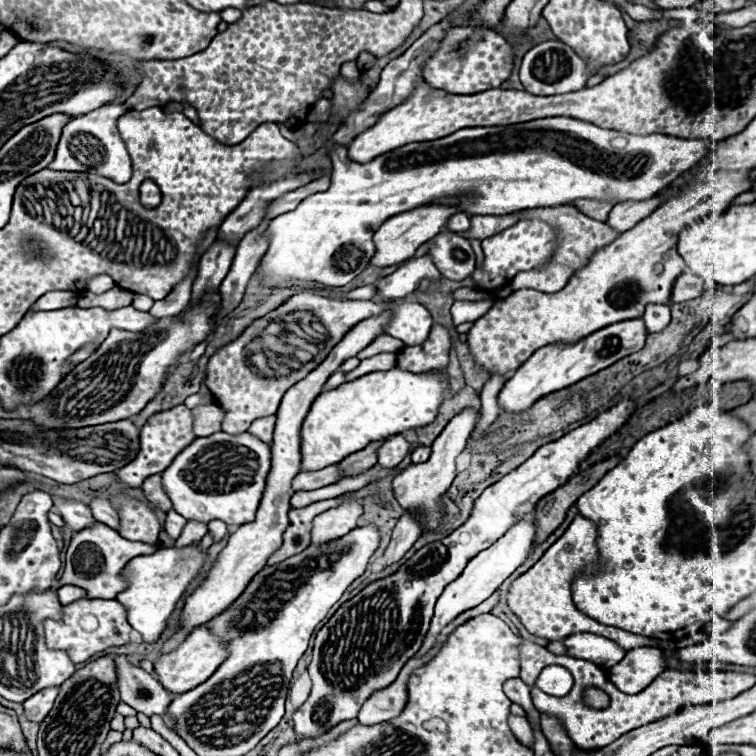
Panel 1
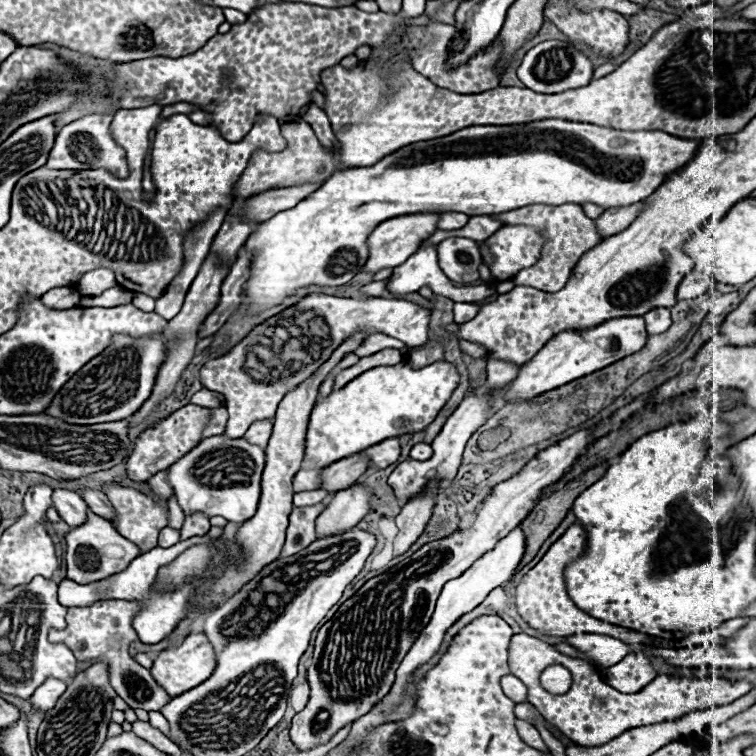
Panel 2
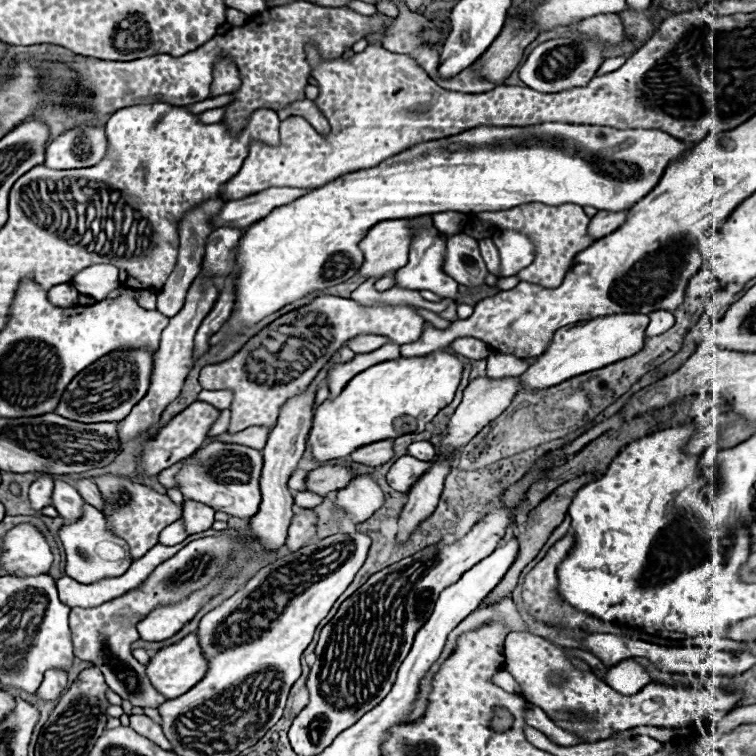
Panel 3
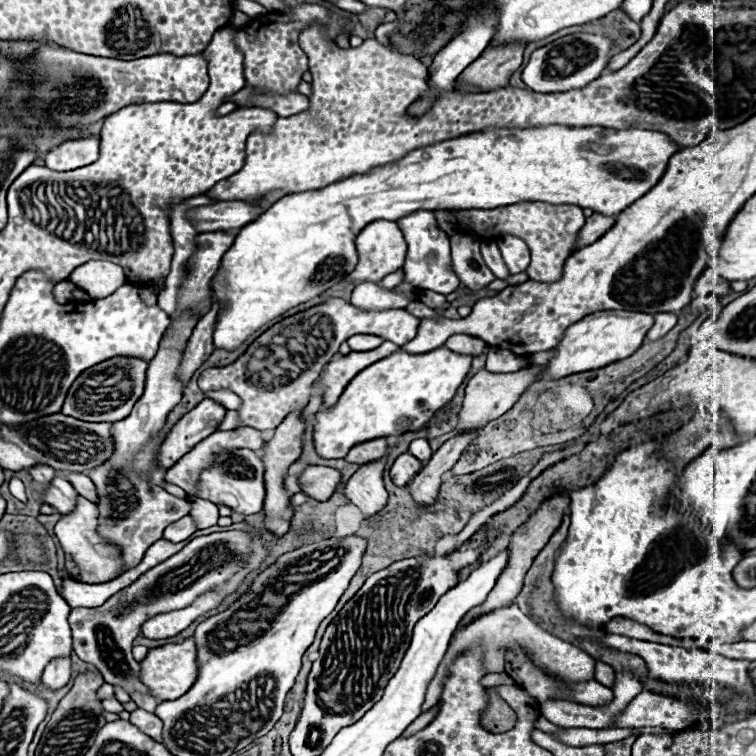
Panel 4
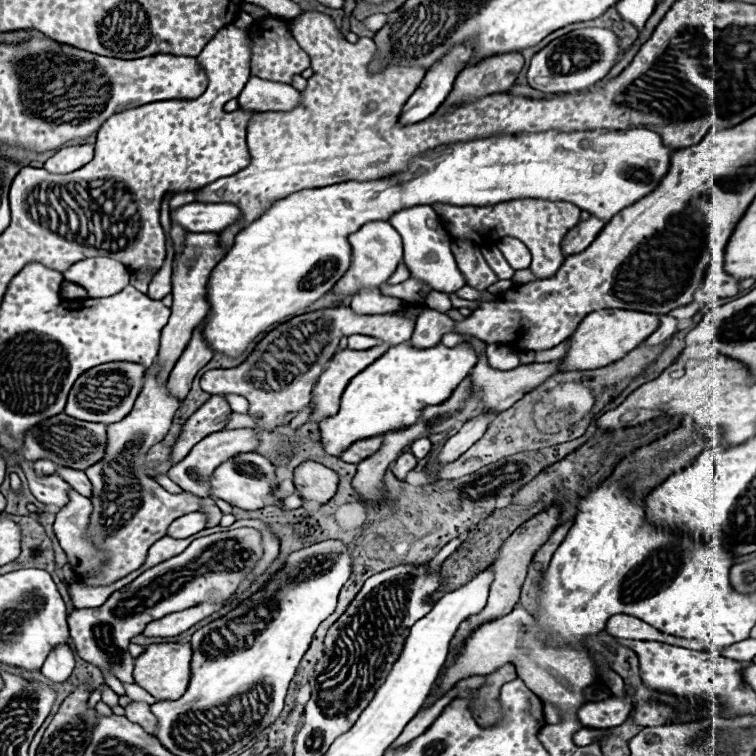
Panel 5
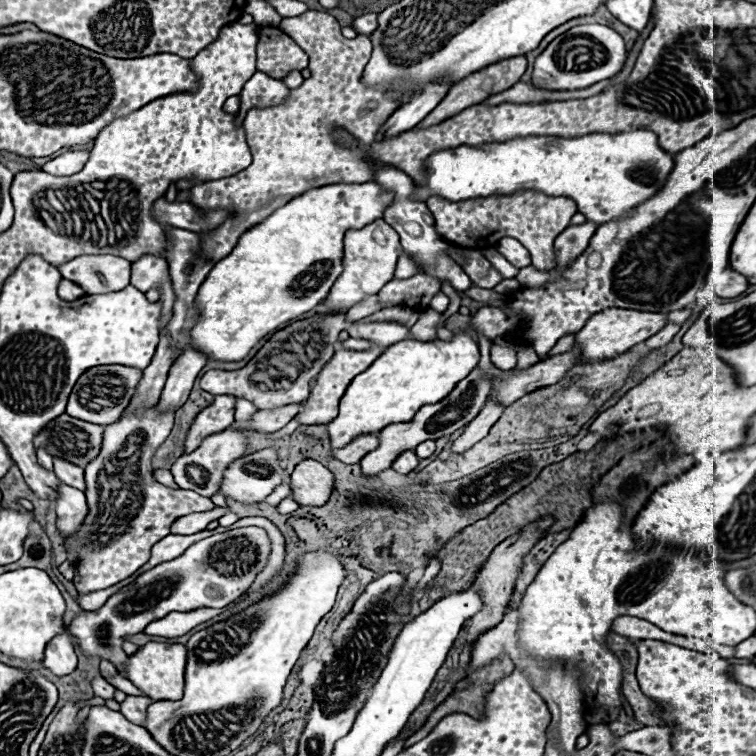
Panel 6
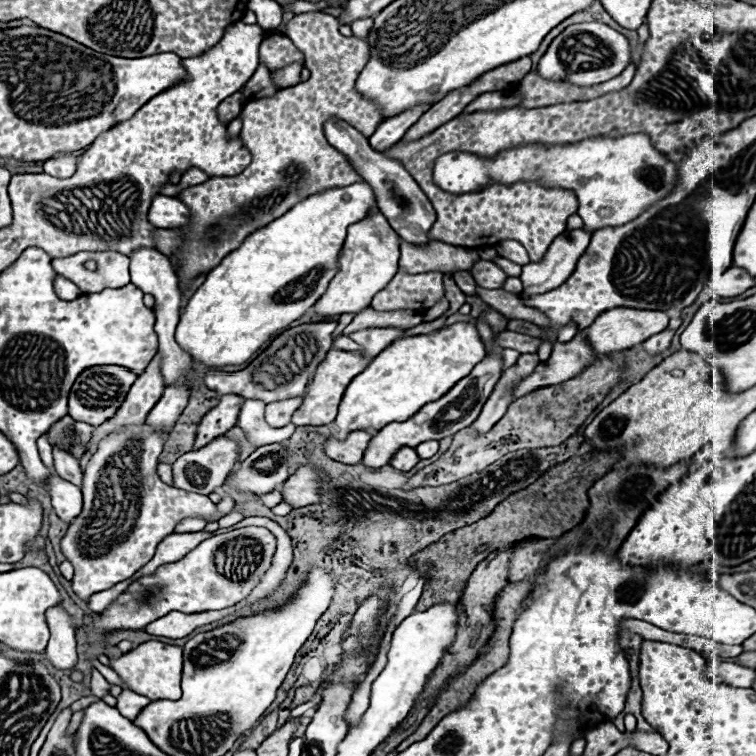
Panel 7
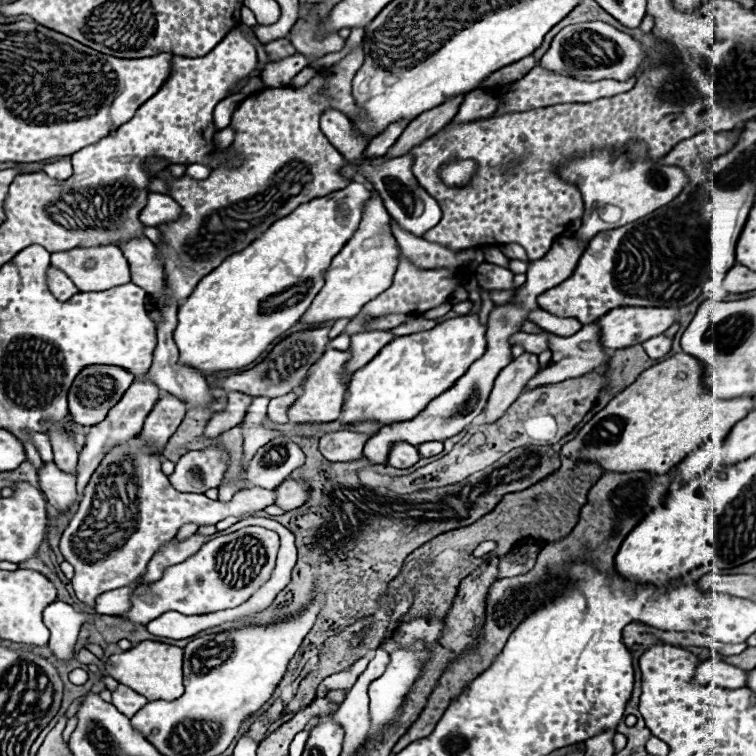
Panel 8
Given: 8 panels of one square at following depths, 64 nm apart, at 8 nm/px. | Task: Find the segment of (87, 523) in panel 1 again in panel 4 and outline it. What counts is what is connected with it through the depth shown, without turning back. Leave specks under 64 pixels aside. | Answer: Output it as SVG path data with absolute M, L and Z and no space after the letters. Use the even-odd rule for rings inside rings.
M54 478L50 488L44 492L44 502L54 506L58 514L64 514L64 512L72 512L72 508L76 506L76 496L78 492L72 488L68 480Z

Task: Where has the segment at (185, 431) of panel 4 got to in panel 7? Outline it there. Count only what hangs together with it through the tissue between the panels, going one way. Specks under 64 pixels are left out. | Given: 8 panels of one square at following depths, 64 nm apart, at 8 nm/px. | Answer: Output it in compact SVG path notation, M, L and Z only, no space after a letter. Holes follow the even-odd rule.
M224 394L224 396L220 396L218 406L214 406L212 410L208 410L204 414L204 418L200 420L200 424L198 424L194 448L202 448L204 444L208 444L210 440L214 440L216 436L226 434L230 428L234 428L242 402L244 400L240 396L236 396L236 394Z

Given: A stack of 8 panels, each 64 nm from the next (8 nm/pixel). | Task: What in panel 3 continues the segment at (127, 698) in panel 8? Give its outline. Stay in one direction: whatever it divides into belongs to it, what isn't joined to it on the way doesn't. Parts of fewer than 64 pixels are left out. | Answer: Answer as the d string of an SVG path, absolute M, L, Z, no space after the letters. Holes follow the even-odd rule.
M138 714L130 716L130 726L132 726L136 732L140 732L142 736L146 736L148 740L152 740L156 746L160 746L160 748L172 752L172 746L168 744L168 738L164 736L162 726L156 724L156 722L152 722L148 716L138 716Z

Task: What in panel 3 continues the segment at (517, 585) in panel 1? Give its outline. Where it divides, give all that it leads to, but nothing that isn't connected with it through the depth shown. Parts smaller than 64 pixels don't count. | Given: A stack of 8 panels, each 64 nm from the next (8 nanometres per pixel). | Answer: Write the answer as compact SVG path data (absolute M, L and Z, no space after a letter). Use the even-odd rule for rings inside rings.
M570 530L562 540L558 540L550 550L548 554L544 556L544 560L540 560L524 578L524 584L522 584L522 600L524 600L524 608L528 612L528 616L534 620L534 622L542 622L542 624L548 624L548 626L562 626L562 628L580 628L580 630L586 630L586 632L600 632L600 634L618 634L618 636L624 636L624 638L640 638L640 636L634 636L626 630L622 630L620 626L616 624L610 624L610 622L600 622L596 618L590 618L590 616L584 616L582 612L576 612L568 602L564 602L564 598L560 596L558 592L558 566L560 562L564 560L564 556L568 554L570 546L574 544L574 532Z

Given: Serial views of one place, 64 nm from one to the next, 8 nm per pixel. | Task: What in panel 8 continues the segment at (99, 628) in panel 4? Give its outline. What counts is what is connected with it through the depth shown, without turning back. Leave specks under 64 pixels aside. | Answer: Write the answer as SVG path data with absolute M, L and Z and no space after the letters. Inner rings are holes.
M248 526L248 528L242 528L242 530L236 530L232 534L224 534L224 536L218 536L210 542L206 542L196 554L192 554L188 560L180 562L180 564L174 564L174 566L168 566L162 574L160 580L156 582L140 582L136 584L134 592L132 592L132 608L120 616L122 620L128 620L128 622L134 622L134 624L148 624L150 620L162 616L164 612L170 612L170 610L176 610L180 614L186 614L186 616L194 616L194 614L208 614L208 612L216 612L216 610L226 610L226 608L236 608L240 606L242 602L246 602L268 578L270 578L270 572L274 570L274 564L276 564L276 552L278 552L278 534L272 532L272 530L266 530L266 528L260 528L260 526ZM238 538L254 538L258 542L258 552L266 552L266 562L264 566L260 568L260 574L248 584L244 586L242 590L236 590L232 588L230 584L224 582L224 578L220 576L218 572L218 562L216 562L216 554L222 550L222 546L226 546L228 542L232 540L238 540Z

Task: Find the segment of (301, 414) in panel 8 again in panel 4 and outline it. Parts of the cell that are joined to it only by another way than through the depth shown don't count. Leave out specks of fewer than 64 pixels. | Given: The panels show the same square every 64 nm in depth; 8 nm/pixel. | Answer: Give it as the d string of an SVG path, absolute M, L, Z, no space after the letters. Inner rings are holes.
M384 342L376 350L350 352L348 356L340 356L338 360L332 360L326 366L326 374L322 378L324 406L328 406L328 408L334 406L336 400L340 398L340 392L344 392L344 388L348 386L348 380L352 380L352 376L362 372L362 368L368 368L368 364L374 364L376 360L382 360L384 356L390 356L392 352L396 352L396 348L398 346L392 344L392 342Z

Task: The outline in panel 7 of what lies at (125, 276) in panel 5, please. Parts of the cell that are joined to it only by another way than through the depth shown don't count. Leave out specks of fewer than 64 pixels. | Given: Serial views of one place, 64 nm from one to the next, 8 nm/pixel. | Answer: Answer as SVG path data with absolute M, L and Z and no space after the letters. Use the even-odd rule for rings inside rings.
M78 252L52 260L54 270L72 280L84 294L126 286L130 282L129 264L130 258L118 252Z

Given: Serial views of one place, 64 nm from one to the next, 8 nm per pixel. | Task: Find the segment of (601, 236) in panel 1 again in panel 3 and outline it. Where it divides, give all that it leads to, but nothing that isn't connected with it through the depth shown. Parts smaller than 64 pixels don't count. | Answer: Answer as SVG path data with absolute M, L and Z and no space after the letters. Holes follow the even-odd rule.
M540 202L532 204L522 204L510 210L500 210L500 212L480 212L472 218L486 220L494 224L496 230L520 230L528 234L536 246L536 258L534 262L518 272L520 282L532 282L542 288L558 288L578 252L588 248L592 238L588 236L588 216L578 204L562 204L562 206L546 206Z

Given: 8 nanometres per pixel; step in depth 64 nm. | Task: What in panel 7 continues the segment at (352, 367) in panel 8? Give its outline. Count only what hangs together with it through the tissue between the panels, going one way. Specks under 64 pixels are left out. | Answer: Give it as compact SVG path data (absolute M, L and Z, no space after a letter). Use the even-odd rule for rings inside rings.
M364 328L358 332L352 332L351 339L358 342L360 346L364 346L368 356L376 356L380 354L388 344L392 344L392 340L398 340L404 336L402 328Z

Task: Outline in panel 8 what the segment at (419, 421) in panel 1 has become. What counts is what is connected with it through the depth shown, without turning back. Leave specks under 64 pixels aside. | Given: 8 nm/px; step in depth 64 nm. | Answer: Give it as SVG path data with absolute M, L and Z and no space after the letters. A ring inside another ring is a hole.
M476 314L446 320L428 332L394 338L364 368L352 374L340 422L356 424L360 420L376 420L378 424L392 424L410 420L418 416L430 400L452 388L484 352L486 328L478 322Z

